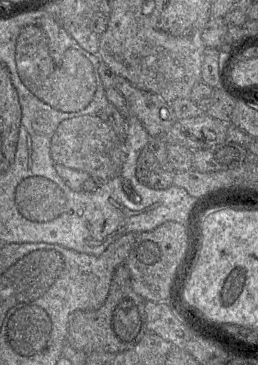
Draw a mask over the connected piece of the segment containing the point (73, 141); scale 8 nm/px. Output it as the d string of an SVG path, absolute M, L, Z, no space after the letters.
M83 115L63 120L51 139L50 154L54 163L86 172L98 180L111 180L119 176L124 163L124 140L120 139L111 126L96 115Z

